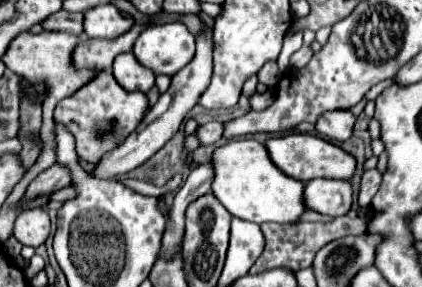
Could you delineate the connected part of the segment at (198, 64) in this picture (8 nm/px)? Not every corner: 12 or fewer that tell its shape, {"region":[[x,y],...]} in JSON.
{"region":[[212,29],[142,123],[96,163],[114,179],[148,161],[178,131],[212,77]]}

